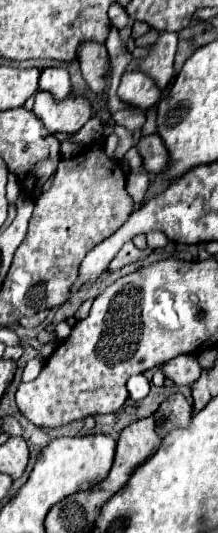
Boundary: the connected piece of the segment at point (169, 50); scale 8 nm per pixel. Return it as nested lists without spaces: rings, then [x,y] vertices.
[[[158,32],[158,40],[148,46],[148,54],[144,58],[134,58],[124,72],[140,70],[148,76],[154,78],[156,86],[160,90],[166,90],[168,82],[172,80],[172,64],[174,64],[174,54],[176,54],[176,42],[178,36],[176,32]]]

